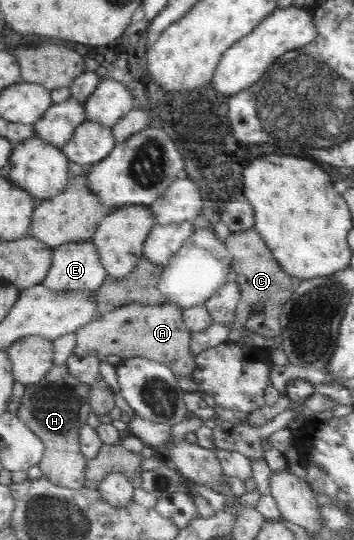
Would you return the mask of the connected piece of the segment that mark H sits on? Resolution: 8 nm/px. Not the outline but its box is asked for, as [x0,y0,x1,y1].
[16,365,93,489]

